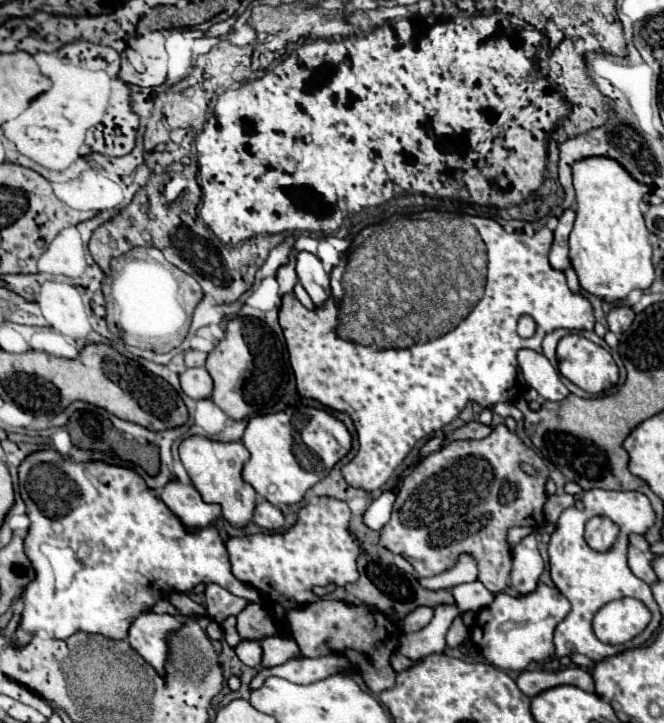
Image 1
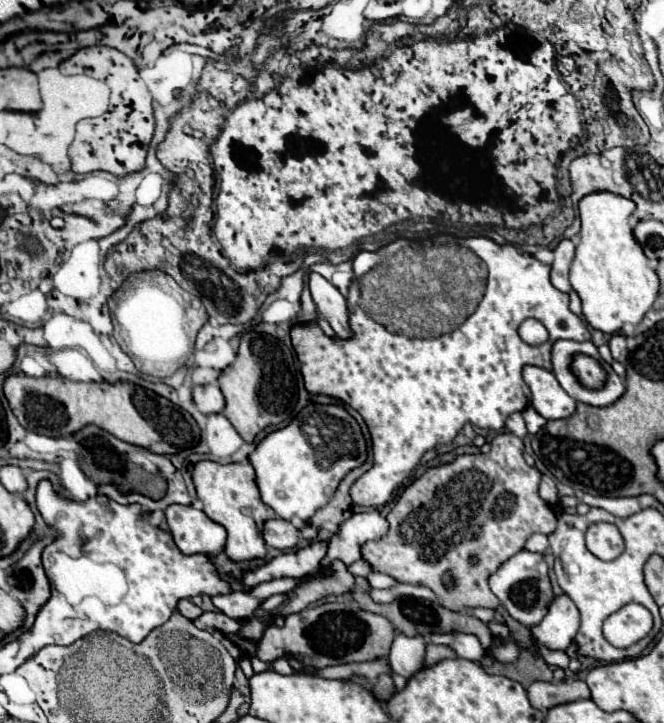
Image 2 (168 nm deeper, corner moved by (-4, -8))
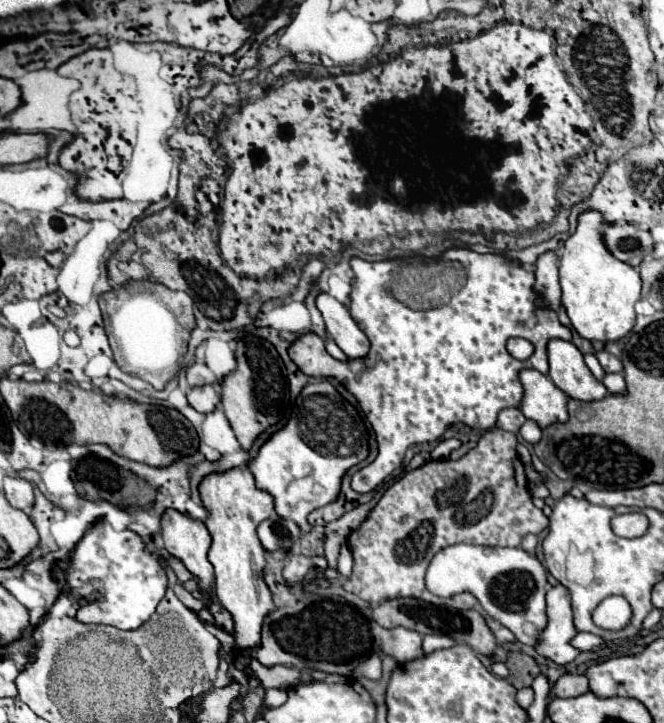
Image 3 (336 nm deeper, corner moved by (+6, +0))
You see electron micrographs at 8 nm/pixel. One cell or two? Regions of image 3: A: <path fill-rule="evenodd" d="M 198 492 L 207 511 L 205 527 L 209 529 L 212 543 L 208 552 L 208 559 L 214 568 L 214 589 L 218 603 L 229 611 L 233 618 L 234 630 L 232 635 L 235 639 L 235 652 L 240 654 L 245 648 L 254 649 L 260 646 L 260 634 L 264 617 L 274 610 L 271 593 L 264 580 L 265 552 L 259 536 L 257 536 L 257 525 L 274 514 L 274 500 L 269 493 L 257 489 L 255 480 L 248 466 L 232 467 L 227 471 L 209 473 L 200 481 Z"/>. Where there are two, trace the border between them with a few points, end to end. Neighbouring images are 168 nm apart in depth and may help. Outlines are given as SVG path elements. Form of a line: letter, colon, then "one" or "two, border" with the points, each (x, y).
A: one

